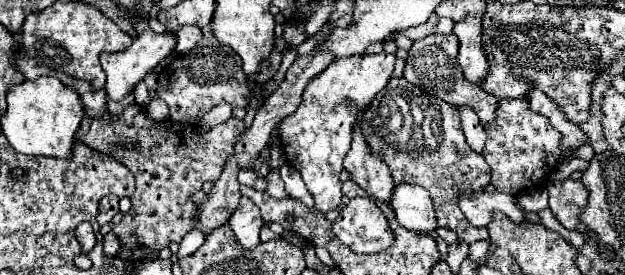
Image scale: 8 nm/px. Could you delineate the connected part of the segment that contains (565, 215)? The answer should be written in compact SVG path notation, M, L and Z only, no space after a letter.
M562 180L548 186L548 206L554 218L568 230L576 230L578 214L586 206L588 190L580 180Z

